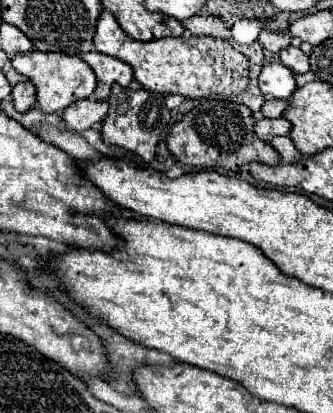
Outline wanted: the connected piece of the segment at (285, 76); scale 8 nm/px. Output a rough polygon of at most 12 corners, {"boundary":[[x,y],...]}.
{"boundary":[[267,63],[259,89],[275,99],[289,99],[295,75],[281,63]]}

